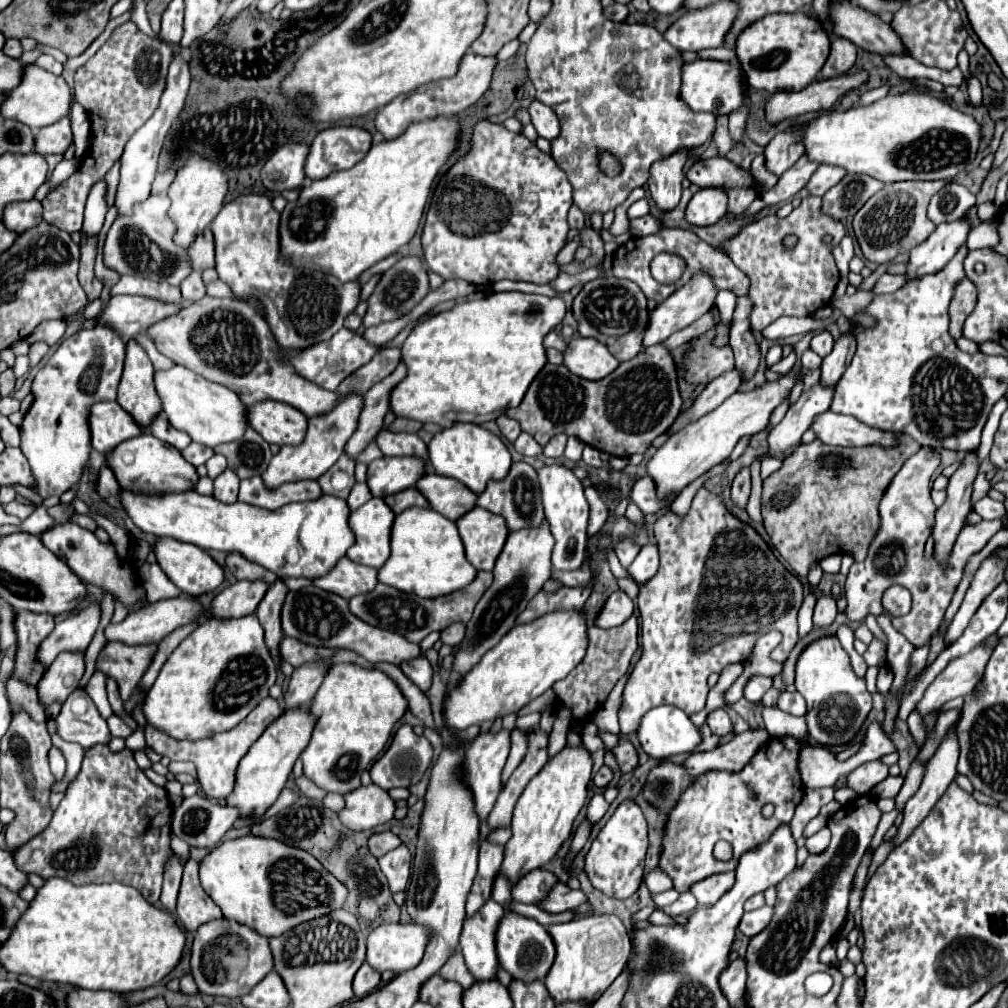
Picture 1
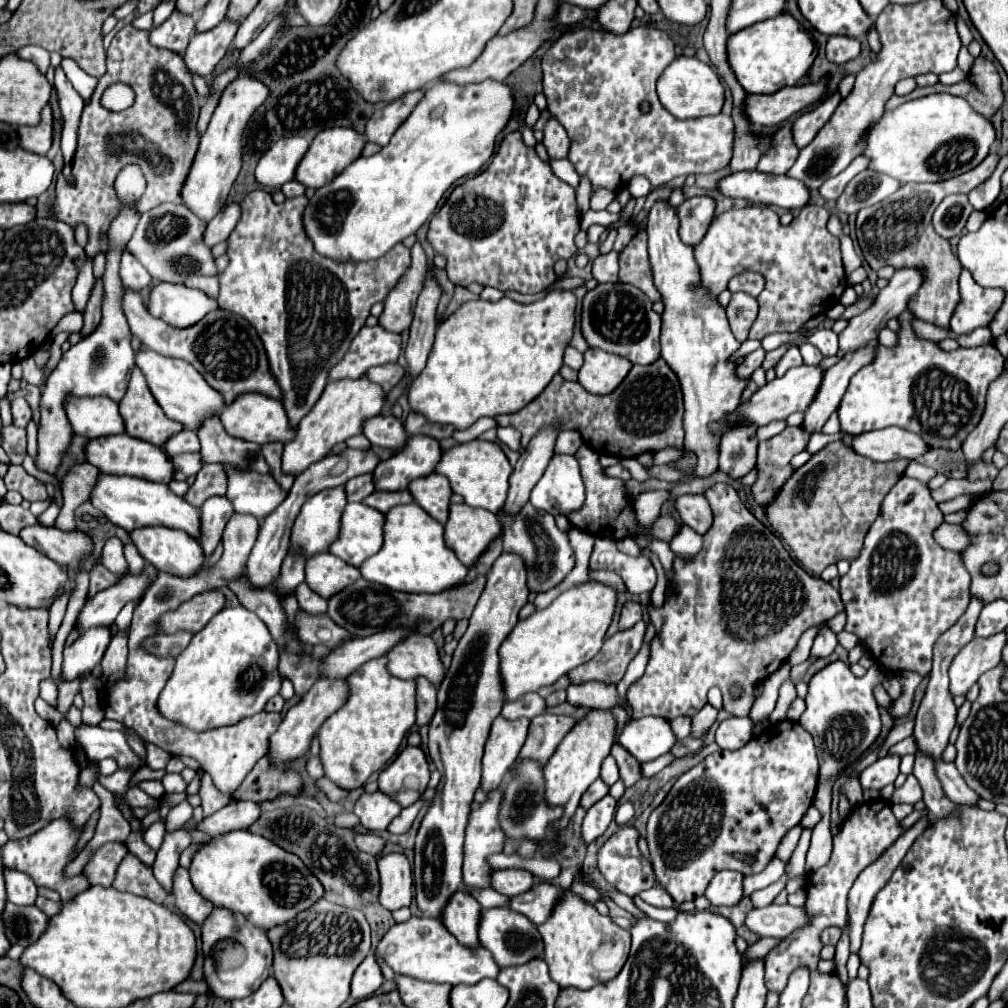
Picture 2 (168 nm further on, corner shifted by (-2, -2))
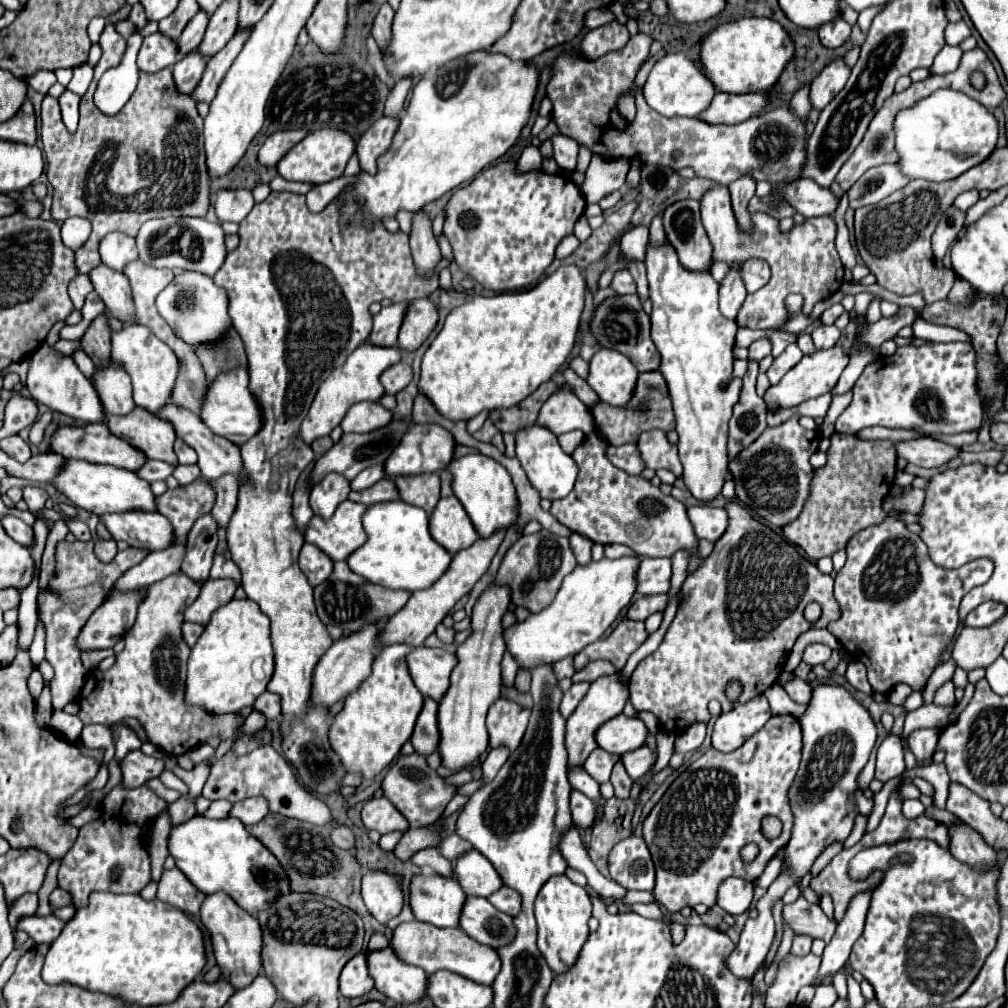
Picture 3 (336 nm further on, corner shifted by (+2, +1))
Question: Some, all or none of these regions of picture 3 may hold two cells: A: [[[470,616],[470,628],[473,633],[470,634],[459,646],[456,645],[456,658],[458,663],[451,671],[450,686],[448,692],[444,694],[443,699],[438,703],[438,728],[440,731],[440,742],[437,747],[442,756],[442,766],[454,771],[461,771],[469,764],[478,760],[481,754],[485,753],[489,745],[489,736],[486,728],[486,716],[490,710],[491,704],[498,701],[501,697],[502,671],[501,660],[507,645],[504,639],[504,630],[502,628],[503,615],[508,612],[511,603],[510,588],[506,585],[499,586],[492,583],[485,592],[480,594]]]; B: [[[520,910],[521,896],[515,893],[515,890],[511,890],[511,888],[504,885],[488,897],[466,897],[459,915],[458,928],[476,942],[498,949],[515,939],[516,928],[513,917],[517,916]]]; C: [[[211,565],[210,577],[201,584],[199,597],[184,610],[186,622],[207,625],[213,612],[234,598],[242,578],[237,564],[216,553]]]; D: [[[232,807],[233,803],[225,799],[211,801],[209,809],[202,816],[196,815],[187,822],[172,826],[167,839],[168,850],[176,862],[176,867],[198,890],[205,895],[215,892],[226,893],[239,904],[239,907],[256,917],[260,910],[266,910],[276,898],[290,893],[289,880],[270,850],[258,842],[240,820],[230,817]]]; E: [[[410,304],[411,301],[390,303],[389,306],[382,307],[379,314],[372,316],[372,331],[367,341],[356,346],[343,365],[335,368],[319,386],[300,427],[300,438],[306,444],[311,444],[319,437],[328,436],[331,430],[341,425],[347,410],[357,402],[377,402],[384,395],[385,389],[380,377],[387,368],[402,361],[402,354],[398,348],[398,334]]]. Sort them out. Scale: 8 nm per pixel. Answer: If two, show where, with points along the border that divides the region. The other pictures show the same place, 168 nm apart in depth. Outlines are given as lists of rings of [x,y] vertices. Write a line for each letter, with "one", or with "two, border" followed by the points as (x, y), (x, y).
A: one
B: two, border (487, 897), (497, 909), (512, 917)
C: two, border (210, 578), (230, 577), (239, 583)
D: two, border (202, 815), (210, 818), (229, 817)
E: two, border (366, 342), (370, 341), (377, 345), (397, 345)

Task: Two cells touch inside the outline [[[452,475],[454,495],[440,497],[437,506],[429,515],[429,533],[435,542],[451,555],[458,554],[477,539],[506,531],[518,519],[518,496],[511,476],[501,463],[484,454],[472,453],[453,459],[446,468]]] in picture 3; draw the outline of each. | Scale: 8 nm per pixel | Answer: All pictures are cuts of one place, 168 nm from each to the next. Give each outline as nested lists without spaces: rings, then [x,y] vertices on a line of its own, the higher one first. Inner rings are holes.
[[[472,453],[453,459],[446,468],[452,475],[452,490],[473,523],[479,539],[506,531],[518,519],[518,496],[511,476],[501,463],[484,454]]]
[[[455,495],[440,497],[429,515],[429,533],[451,555],[473,545],[479,535]]]

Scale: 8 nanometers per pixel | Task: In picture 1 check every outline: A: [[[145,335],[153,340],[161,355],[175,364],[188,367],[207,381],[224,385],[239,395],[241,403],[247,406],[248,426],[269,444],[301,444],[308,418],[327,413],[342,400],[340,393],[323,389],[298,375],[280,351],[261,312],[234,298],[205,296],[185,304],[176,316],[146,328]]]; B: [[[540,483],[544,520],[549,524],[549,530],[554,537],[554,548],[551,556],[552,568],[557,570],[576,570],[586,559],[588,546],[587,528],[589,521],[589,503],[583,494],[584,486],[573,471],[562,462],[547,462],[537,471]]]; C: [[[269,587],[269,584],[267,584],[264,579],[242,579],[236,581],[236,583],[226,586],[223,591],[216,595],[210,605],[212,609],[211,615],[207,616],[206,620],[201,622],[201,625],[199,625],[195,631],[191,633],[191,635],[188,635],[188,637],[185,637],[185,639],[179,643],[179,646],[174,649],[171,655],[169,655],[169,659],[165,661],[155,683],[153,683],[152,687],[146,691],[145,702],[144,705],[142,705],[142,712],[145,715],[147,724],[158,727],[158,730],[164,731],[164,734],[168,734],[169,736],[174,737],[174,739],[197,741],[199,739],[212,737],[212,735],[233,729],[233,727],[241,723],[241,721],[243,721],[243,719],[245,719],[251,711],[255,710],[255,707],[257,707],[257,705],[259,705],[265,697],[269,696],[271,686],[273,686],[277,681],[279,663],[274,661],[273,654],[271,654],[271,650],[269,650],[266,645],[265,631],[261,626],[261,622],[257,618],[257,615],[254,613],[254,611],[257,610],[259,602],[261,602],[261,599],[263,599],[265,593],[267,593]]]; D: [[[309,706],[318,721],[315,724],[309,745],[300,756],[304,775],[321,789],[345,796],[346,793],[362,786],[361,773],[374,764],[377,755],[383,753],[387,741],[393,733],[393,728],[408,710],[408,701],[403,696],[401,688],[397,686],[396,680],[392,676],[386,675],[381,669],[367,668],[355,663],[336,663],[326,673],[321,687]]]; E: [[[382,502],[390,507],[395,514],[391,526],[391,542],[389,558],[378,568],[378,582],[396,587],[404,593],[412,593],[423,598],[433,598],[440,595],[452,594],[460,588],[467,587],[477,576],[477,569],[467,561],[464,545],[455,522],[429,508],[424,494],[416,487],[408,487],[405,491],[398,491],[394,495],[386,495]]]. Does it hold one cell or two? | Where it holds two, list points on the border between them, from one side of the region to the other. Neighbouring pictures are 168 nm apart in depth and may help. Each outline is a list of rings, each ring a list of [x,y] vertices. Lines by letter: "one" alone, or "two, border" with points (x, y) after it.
A: two, border (247, 406), (255, 402), (271, 399), (294, 406), (308, 417)
B: one
C: two, border (253, 612), (243, 616), (224, 619), (210, 616)
D: one
E: two, border (428, 508), (413, 505), (395, 514)

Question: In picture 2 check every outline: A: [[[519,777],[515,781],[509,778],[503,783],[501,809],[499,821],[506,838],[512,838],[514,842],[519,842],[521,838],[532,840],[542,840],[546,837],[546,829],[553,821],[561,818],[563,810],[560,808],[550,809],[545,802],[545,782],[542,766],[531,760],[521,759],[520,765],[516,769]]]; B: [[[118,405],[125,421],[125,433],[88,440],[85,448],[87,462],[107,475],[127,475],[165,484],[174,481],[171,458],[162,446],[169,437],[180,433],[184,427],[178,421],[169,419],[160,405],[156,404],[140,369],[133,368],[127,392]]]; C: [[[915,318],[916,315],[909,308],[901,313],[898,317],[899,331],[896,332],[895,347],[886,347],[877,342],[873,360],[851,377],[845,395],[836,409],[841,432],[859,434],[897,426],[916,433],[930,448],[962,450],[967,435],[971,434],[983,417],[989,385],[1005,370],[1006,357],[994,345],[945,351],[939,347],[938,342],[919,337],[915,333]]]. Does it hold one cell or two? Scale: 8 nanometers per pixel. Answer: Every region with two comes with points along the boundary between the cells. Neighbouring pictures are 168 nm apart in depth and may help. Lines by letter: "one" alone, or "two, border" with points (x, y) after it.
A: one
B: two, border (125, 432), (143, 440), (161, 447)
C: one

